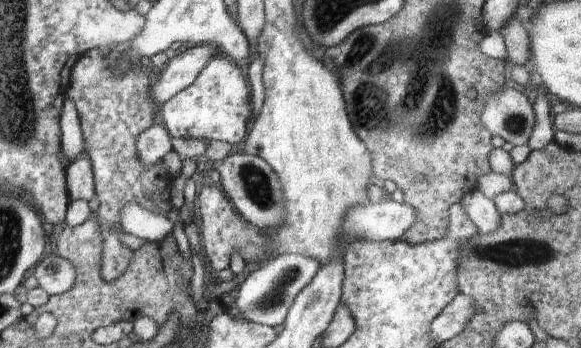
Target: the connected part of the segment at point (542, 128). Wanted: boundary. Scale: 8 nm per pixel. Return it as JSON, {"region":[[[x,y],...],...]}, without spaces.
{"region":[[[536,80],[532,86],[537,86],[537,99],[533,101],[535,127],[533,127],[528,146],[531,151],[537,151],[554,141],[555,129],[553,129],[553,122],[551,122],[552,113],[549,110],[549,103],[545,99],[546,91]]]}

